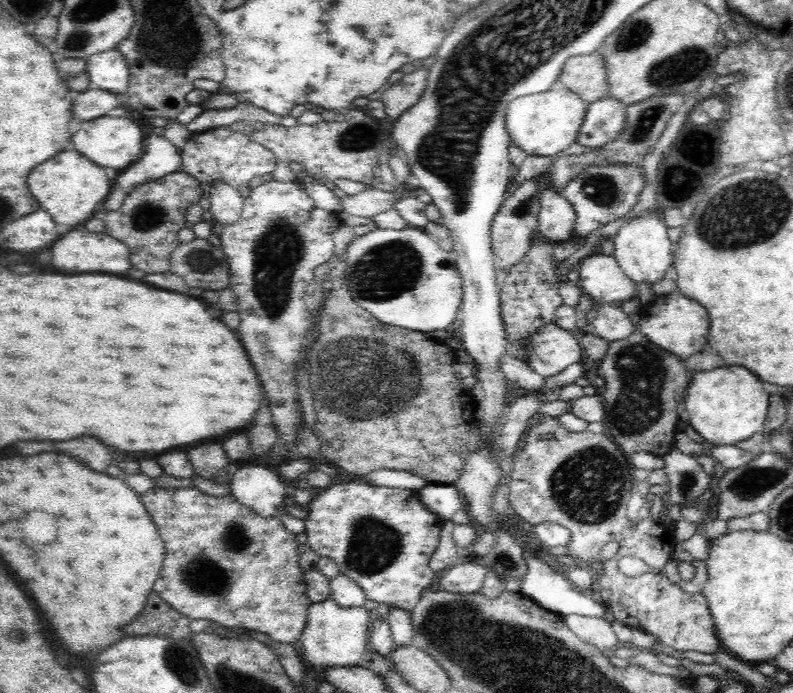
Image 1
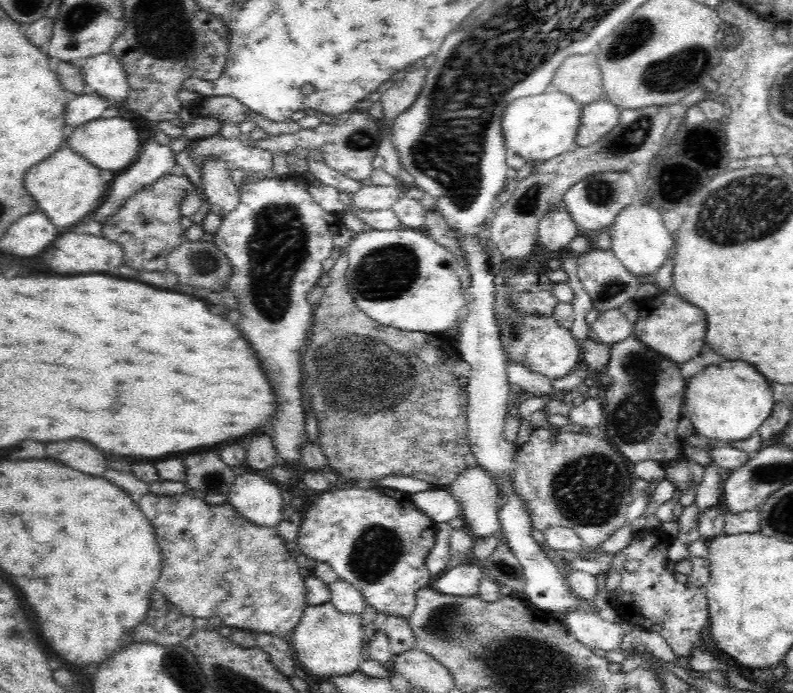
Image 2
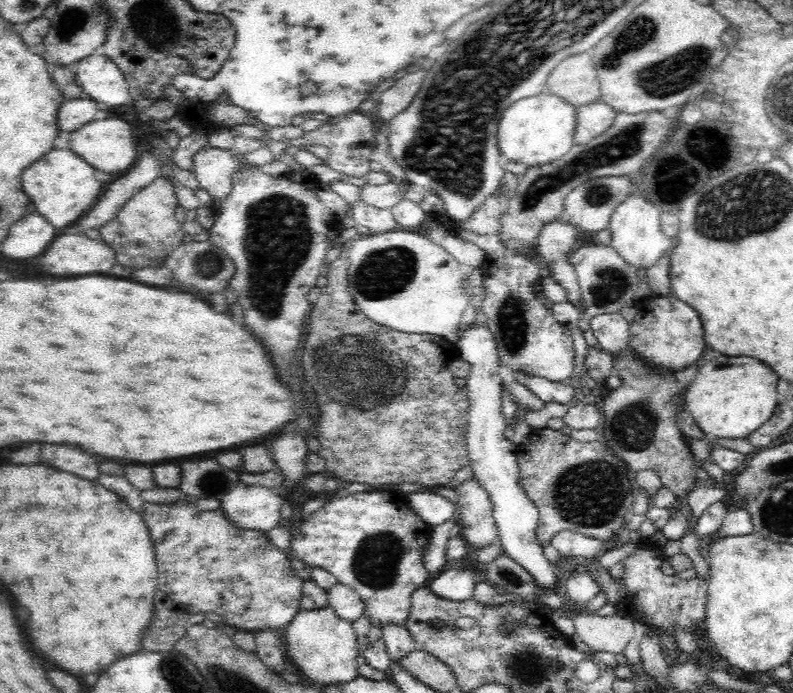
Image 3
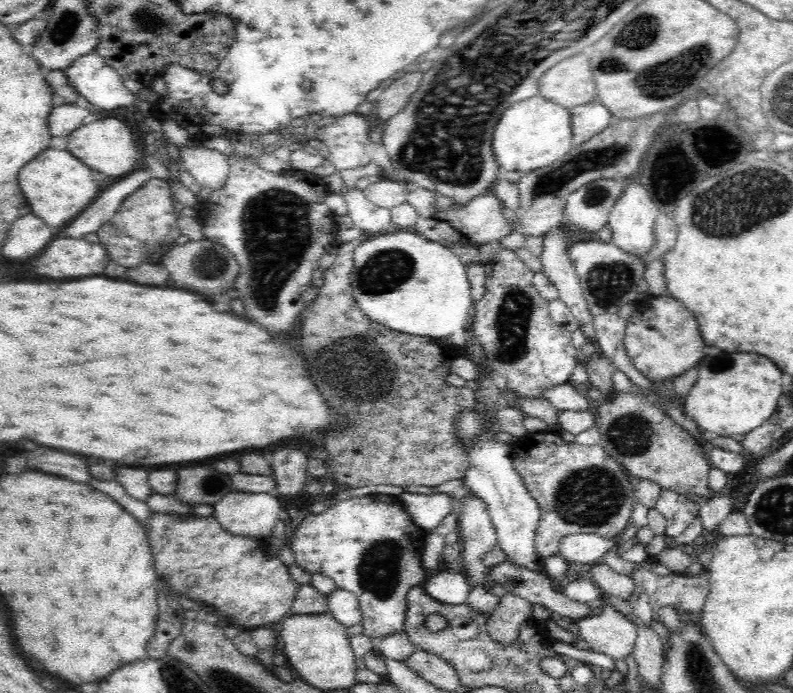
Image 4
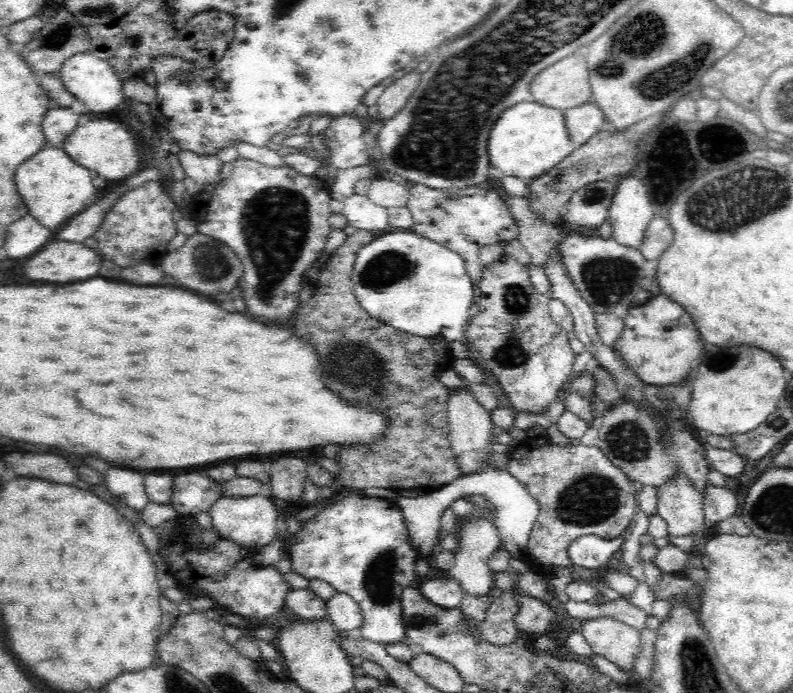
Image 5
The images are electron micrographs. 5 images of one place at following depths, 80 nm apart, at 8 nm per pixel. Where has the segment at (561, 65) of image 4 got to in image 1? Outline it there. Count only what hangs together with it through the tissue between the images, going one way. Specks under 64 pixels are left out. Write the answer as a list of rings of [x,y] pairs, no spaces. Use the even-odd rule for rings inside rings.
[[[601,50],[568,58],[558,82],[588,104],[607,97],[608,76]]]

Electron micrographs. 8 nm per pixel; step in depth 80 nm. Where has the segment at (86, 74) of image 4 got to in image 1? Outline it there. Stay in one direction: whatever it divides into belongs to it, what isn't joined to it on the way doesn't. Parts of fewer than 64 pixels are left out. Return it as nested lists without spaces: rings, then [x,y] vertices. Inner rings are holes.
[[[118,49],[93,54],[86,64],[90,88],[102,88],[126,97],[130,88],[130,70],[124,55]]]

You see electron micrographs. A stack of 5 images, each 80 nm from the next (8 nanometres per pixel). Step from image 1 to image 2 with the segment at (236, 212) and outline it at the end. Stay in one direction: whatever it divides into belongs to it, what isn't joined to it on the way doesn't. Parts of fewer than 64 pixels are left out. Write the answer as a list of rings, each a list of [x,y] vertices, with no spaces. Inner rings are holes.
[[[208,158],[202,166],[202,195],[221,218],[237,210],[241,202],[238,180],[219,158]]]

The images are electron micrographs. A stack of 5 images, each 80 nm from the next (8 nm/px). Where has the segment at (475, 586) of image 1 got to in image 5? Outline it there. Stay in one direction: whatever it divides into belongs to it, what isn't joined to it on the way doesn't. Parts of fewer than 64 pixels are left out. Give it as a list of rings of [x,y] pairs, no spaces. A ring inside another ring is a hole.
[[[434,573],[427,582],[418,583],[417,588],[433,604],[446,608],[459,607],[466,594],[460,582],[440,573]]]

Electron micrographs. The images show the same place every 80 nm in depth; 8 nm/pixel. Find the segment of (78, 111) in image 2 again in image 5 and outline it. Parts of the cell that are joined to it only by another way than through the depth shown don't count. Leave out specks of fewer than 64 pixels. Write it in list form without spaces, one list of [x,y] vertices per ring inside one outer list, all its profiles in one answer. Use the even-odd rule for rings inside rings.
[[[53,105],[46,112],[44,122],[42,122],[47,146],[55,147],[58,142],[64,142],[77,128],[80,115],[80,113],[72,111],[70,107],[57,107]]]

